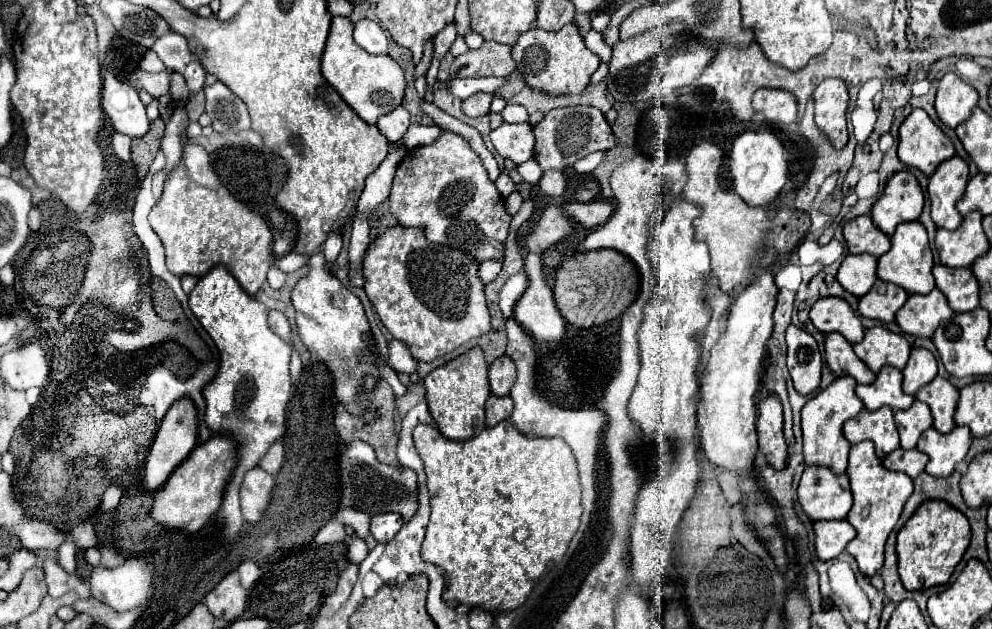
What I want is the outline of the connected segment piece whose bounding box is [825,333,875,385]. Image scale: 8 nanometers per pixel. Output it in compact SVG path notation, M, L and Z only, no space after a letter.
M839 333L825 337L827 365L837 377L853 377L861 385L871 385L875 373L853 353L853 345Z

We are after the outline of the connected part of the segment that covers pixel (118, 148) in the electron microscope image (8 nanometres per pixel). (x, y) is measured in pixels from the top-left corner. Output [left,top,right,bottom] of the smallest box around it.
[113,133,131,161]

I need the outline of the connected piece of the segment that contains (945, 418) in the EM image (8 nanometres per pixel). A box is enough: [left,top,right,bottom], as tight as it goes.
[917,377,959,433]

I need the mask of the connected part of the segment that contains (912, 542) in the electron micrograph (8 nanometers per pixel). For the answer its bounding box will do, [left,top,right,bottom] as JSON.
[897,501,971,591]

